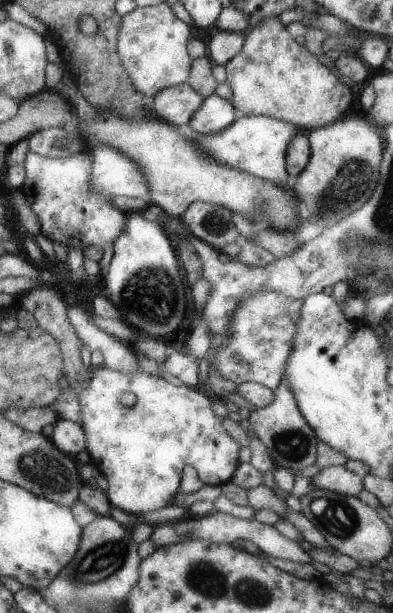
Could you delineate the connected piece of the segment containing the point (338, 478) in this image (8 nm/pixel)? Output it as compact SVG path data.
M343 465L322 468L311 479L313 488L340 495L356 497L363 489L361 478L346 470Z

